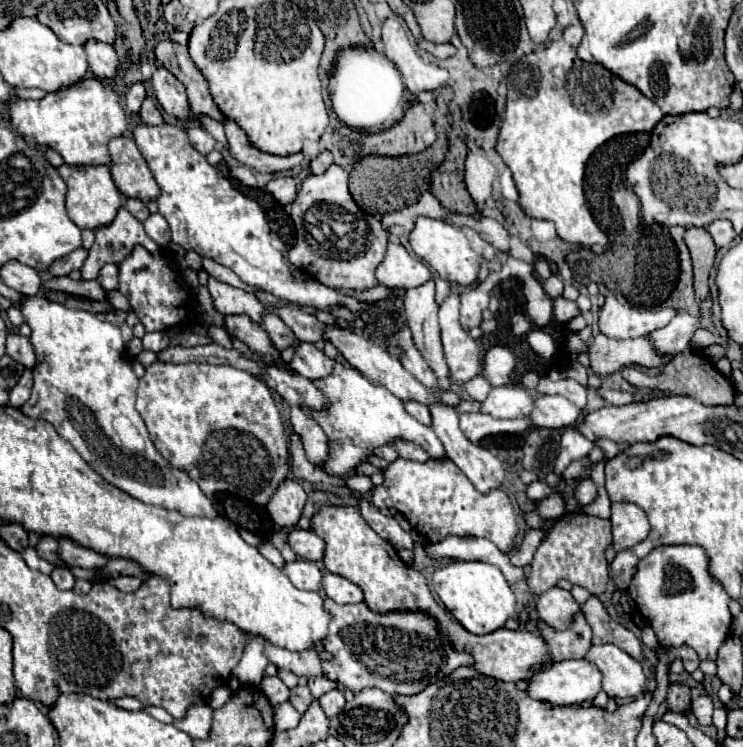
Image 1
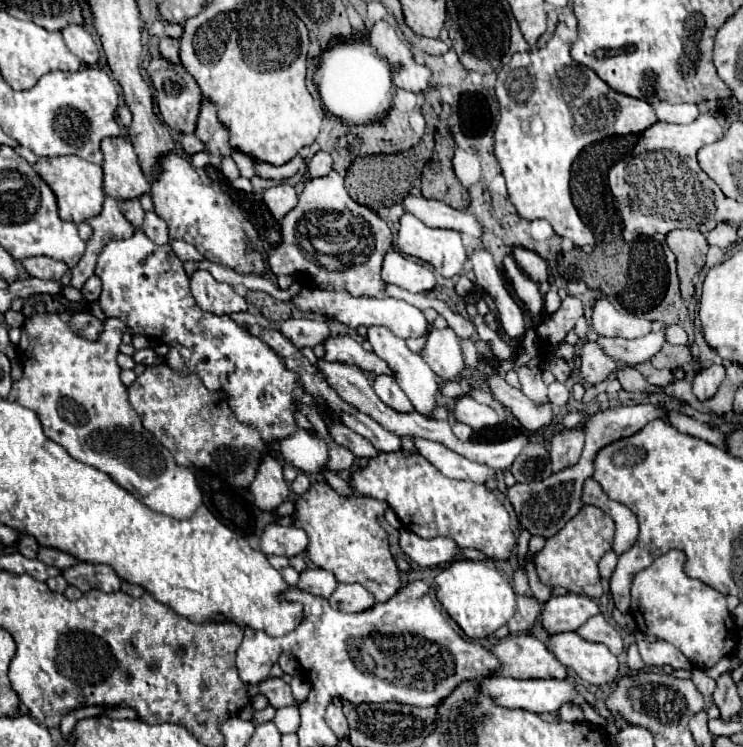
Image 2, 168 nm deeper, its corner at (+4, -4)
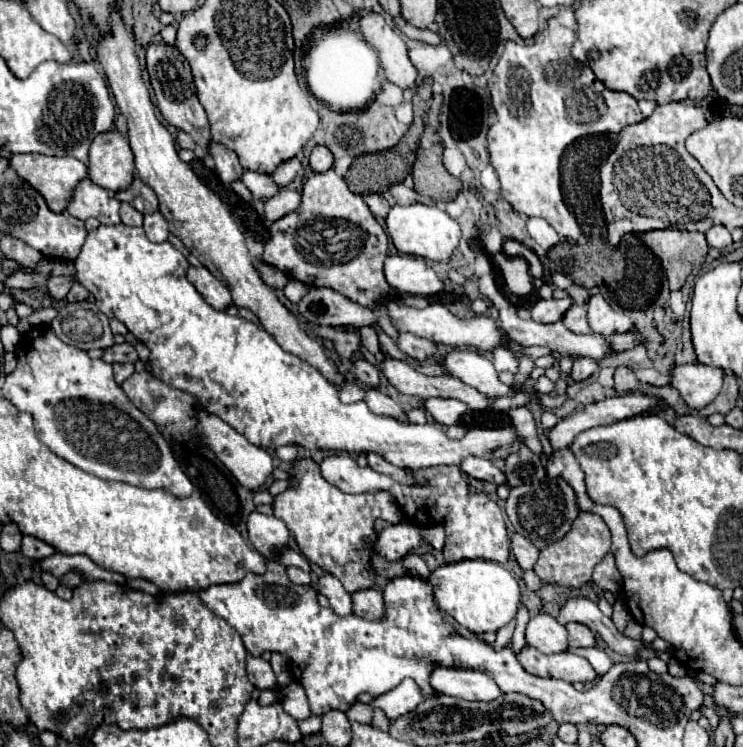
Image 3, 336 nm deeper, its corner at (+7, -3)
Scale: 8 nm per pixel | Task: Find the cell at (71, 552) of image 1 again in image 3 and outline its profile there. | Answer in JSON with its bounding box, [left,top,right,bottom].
[22,536,56,560]

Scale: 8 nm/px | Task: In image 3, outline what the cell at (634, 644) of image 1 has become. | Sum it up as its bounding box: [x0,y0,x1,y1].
[566,622,596,648]

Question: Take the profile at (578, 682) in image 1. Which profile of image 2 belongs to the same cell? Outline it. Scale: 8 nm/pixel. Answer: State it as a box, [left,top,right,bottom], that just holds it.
[479,677,589,713]

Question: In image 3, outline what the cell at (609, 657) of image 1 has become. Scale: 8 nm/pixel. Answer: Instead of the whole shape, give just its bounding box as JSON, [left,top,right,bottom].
[526,614,570,654]

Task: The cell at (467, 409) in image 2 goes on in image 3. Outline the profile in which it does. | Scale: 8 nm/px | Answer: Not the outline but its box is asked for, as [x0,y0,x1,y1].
[424,398,470,426]

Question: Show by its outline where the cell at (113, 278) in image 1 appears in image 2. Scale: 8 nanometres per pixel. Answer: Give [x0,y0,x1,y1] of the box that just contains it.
[81,275,101,303]

